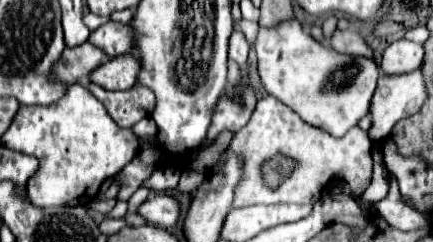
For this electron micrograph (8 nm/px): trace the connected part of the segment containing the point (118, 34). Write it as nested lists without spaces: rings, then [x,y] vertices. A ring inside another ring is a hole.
[[[107,22],[101,28],[93,30],[89,36],[91,44],[99,44],[107,52],[107,56],[121,56],[129,54],[135,48],[135,30],[131,24],[121,22]]]

